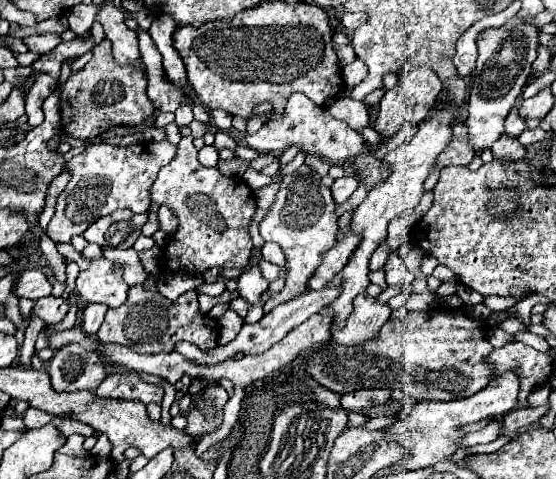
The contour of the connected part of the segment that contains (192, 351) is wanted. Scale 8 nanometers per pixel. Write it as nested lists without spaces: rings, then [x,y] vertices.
[[[331,285],[331,287],[325,287],[321,291],[311,291],[311,293],[305,293],[301,297],[295,297],[295,299],[291,299],[287,303],[281,303],[271,313],[267,313],[259,323],[243,325],[243,329],[239,331],[239,335],[231,343],[219,345],[213,351],[201,351],[199,347],[191,345],[191,343],[183,343],[183,341],[177,345],[175,351],[181,353],[181,355],[185,355],[185,357],[189,357],[189,359],[193,359],[193,361],[197,361],[197,363],[205,363],[205,365],[215,365],[219,361],[225,361],[229,357],[235,357],[237,353],[241,353],[241,355],[259,355],[265,349],[269,349],[271,345],[275,345],[277,341],[281,341],[291,329],[295,329],[295,325],[301,325],[311,315],[319,313],[323,307],[327,307],[329,303],[333,303],[339,297],[339,293],[341,293],[341,285]]]

